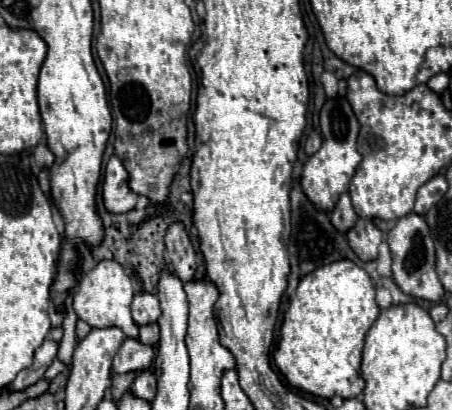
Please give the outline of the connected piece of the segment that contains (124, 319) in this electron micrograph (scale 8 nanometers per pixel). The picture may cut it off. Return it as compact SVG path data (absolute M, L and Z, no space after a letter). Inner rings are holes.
M101 260L93 270L81 276L77 292L73 296L73 308L75 314L93 328L117 326L127 334L127 337L138 339L139 328L133 324L129 310L133 294L135 294L135 284L131 276L123 270L123 266L117 264L115 260Z

